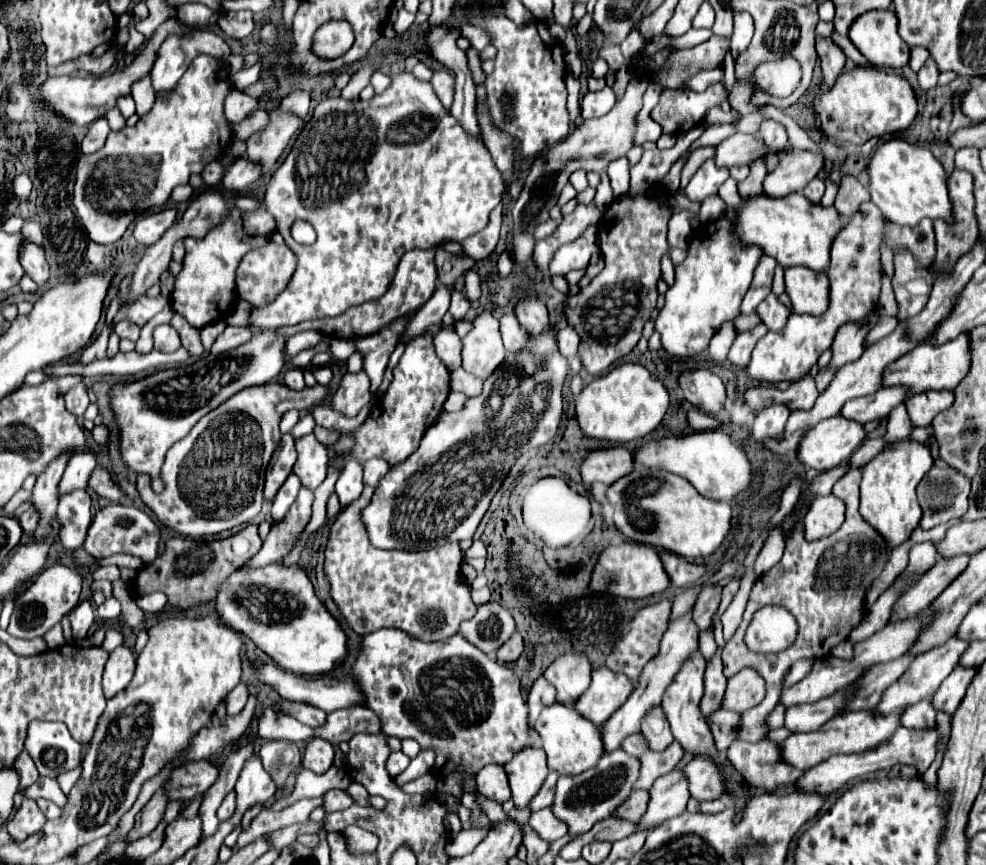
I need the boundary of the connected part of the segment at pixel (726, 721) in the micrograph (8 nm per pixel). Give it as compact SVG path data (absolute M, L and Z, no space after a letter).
M716 710L706 718L710 732L714 736L716 748L720 750L720 754L724 754L724 750L734 742L736 738L736 726L740 722L736 712L728 712L728 710Z

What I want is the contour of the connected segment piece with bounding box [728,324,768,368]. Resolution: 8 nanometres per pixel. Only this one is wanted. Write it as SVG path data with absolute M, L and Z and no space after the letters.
M758 324L758 326L756 326L754 330L750 330L750 332L742 332L742 334L736 338L736 342L732 344L730 354L728 354L728 360L730 360L732 364L744 368L744 366L748 364L748 358L750 358L752 350L754 350L756 342L758 342L766 332L768 332L768 328L766 328L764 324Z

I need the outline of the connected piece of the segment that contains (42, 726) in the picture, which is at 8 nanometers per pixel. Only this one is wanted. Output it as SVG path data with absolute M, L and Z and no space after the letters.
M32 720L24 750L36 762L40 776L60 776L80 764L82 746L70 736L64 722Z

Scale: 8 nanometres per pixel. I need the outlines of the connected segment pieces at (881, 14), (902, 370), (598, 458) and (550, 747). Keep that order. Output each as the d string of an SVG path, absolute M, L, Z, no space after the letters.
M872 10L862 14L850 30L852 44L878 68L904 68L910 60L910 48L898 36L898 18L894 10Z
M960 334L958 338L946 342L944 346L916 346L908 354L900 356L892 364L886 366L882 374L882 388L886 386L906 386L906 398L912 398L926 390L952 390L960 384L960 380L968 374L968 336Z
M624 446L596 450L580 466L580 474L586 484L604 482L606 486L614 484L632 470L634 470L634 452L626 450Z
M564 704L548 706L548 710L542 710L534 728L542 738L542 748L548 756L548 768L556 770L558 774L578 776L590 768L596 768L598 760L604 756L602 728L586 720L582 714L578 714L574 706Z

